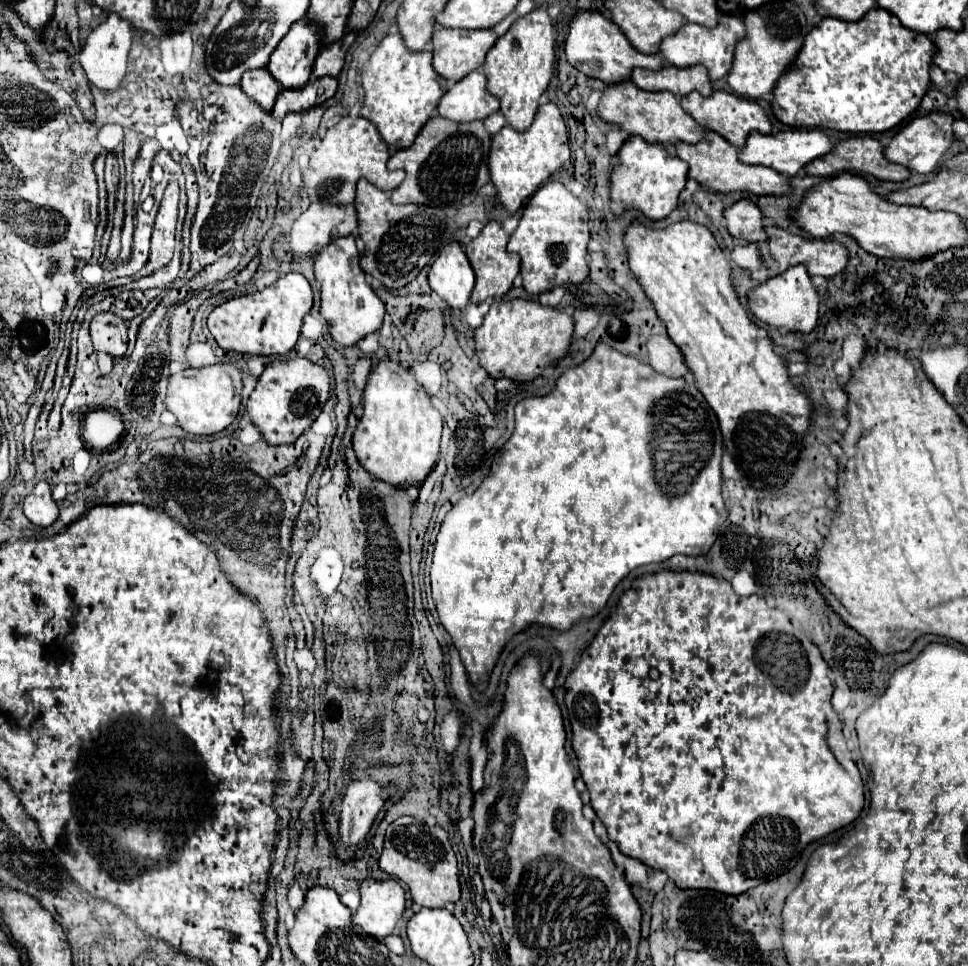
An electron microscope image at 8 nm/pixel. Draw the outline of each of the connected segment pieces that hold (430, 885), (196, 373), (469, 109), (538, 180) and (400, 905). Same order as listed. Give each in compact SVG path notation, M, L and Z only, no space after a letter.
M402 816L394 820L386 830L384 850L380 854L380 868L396 880L408 884L412 900L426 908L444 908L448 902L458 902L460 898L460 878L456 868L456 856L448 834L440 826L426 826L412 816Z
M218 362L206 368L186 368L170 376L164 404L188 434L218 434L238 416L242 388L242 370L234 364Z
M480 70L470 72L456 82L440 100L438 114L454 122L484 120L500 110L500 98L486 88L488 80Z
M546 102L538 108L536 118L528 130L514 130L504 126L494 138L490 148L490 178L498 190L500 204L514 214L522 204L570 158L570 142L564 118L554 102Z
M372 880L362 882L360 888L362 902L352 922L360 926L366 934L382 940L392 934L396 922L404 914L406 892L396 880Z

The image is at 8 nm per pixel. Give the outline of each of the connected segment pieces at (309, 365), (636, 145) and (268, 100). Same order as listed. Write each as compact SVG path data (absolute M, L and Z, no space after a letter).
M292 358L288 362L272 362L264 368L254 392L248 398L246 410L268 444L292 444L304 430L312 426L328 396L330 378L326 370L306 358Z
M630 136L620 152L618 152L618 160L616 166L612 168L612 212L620 214L628 204L634 204L636 208L640 208L648 218L652 220L662 220L666 218L678 204L678 194L682 192L682 188L686 186L686 178L688 178L688 166L672 152L666 150L666 146L660 144L650 144L646 142L642 136Z
M252 70L248 74L244 74L242 82L240 82L244 94L254 100L254 104L262 110L268 112L268 108L274 106L274 100L280 92L280 86L276 86L276 82L272 82L272 78L268 78L266 70Z

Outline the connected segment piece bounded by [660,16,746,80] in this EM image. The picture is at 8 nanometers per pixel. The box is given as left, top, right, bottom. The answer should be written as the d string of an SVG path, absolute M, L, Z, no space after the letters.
M722 16L720 26L716 26L716 28L704 28L704 26L696 26L692 22L686 22L682 26L680 34L674 34L672 38L664 38L660 54L664 58L668 58L668 64L672 64L676 68L690 68L690 66L702 64L712 74L712 80L720 80L730 72L736 44L744 36L746 36L746 26L744 26L742 18Z

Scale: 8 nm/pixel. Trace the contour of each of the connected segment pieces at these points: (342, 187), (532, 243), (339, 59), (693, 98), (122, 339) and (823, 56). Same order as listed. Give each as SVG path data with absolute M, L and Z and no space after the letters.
M344 116L336 126L328 128L318 150L310 156L310 166L304 172L304 184L308 188L310 200L324 200L330 204L352 204L358 178L368 178L374 186L382 190L394 190L404 180L404 170L388 170L386 162L390 158L390 146L384 144L376 126L358 116Z
M546 182L528 200L520 224L510 236L508 250L520 254L524 288L530 294L540 294L564 284L580 284L588 276L588 220L588 206L560 182Z
M346 32L346 36L340 38L336 44L326 46L324 50L320 50L320 54L318 54L316 62L314 62L314 68L312 68L312 76L314 78L318 78L318 76L338 78L338 74L340 74L340 70L344 66L346 50L354 42L354 38L356 38L356 32Z
M716 90L716 94L712 94L712 98L704 98L696 92L692 92L688 98L682 98L684 102L684 110L688 110L688 114L696 116L696 120L702 126L708 126L710 130L722 134L724 138L728 138L728 142L732 142L736 148L744 148L750 132L760 132L760 134L770 134L772 132L772 122L768 118L768 114L764 112L764 108L752 100L740 98L736 94L728 94L724 90Z
M96 314L90 324L90 336L98 352L106 352L112 358L122 358L126 354L128 328L118 316Z
M882 8L870 10L858 22L824 18L810 32L808 42L804 42L796 66L776 84L772 110L780 122L794 128L830 128L856 134L886 132L918 108L930 84L930 66L934 64L936 50L936 44L926 34L904 28L894 14Z

